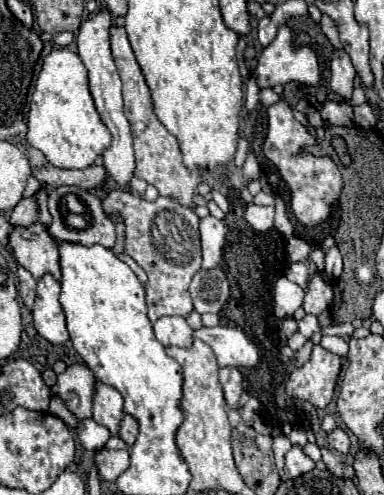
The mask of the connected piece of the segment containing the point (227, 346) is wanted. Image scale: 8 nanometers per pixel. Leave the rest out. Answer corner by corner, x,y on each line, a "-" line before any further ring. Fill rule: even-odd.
230,326
200,328
194,332
194,338
206,342
212,348
220,366
252,368
258,364
258,350
240,328
230,328

